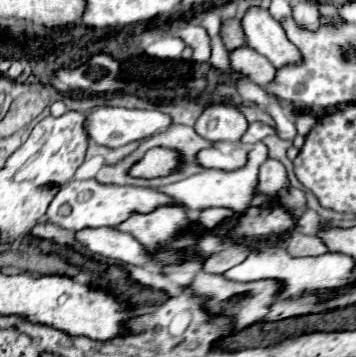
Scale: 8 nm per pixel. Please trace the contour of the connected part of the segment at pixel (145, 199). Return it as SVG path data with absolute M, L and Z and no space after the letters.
M72 179L60 185L58 193L54 195L52 203L46 209L46 221L64 227L68 231L78 231L82 227L116 227L134 211L148 213L158 205L166 205L166 203L172 203L172 199L154 189L142 189L132 185L102 185L96 179L88 179L88 181Z

